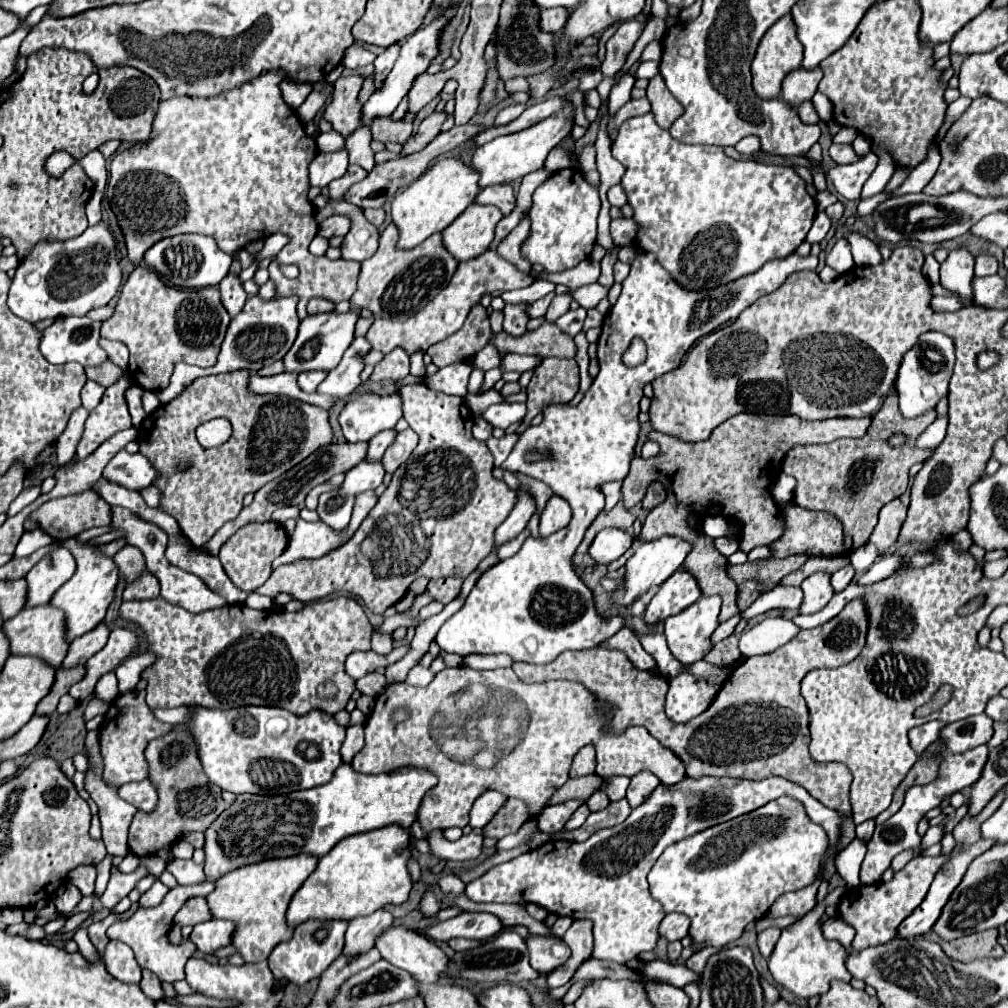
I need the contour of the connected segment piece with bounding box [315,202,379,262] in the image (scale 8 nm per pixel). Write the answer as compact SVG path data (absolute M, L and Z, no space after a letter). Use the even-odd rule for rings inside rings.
M329 202L327 206L316 212L315 220L317 224L320 224L334 214L345 214L353 220L351 230L347 232L347 236L341 244L341 258L357 260L357 262L371 258L373 252L377 250L379 232L373 224L367 222L367 218L363 216L363 210L353 204L347 204L347 202Z

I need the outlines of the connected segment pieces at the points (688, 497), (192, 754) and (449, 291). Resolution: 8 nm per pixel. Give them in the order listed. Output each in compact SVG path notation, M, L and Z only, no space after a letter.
M737 414L737 416L729 418L727 422L723 422L719 428L715 428L711 438L703 440L703 442L683 442L679 438L671 438L669 435L652 431L648 437L649 440L656 441L660 445L659 456L649 458L649 460L645 460L641 456L633 458L631 472L623 480L623 488L621 488L623 504L625 504L625 508L631 508L637 502L641 502L649 484L653 484L653 482L663 484L667 498L659 506L655 506L655 510L649 512L649 516L643 522L643 528L641 528L641 540L655 540L659 536L683 536L685 540L689 540L693 544L693 550L689 552L687 560L683 562L683 568L697 576L697 582L701 586L703 596L715 596L717 594L717 596L723 598L719 620L725 622L727 618L731 618L739 610L747 609L762 594L763 587L757 580L750 580L739 586L737 591L737 584L727 576L727 564L729 564L727 558L721 556L715 550L713 538L709 538L707 534L689 526L689 514L693 512L699 518L703 518L707 514L723 514L727 518L740 521L741 538L739 538L739 544L743 544L743 550L747 554L757 546L771 546L774 541L782 536L785 522L783 516L779 518L779 509L769 496L769 486L771 486L773 478L779 474L781 460L785 458L785 454L795 446L827 444L827 442L833 442L833 440L839 440L839 438L863 438L867 434L869 424L871 424L869 416L863 416L863 418L831 418L831 420L821 420L821 422L807 422L807 420L803 420L799 416L791 416L791 414L787 414L787 416L779 416L779 414Z
M171 732L149 742L145 756L149 762L149 780L159 792L159 806L151 814L137 812L129 828L129 850L135 856L153 856L163 848L171 848L187 832L205 832L227 808L221 798L221 788L207 780L189 732Z
M489 248L487 252L483 252L477 258L471 258L467 262L461 262L455 276L451 278L449 286L445 290L441 290L421 312L417 312L415 316L411 316L405 322L393 322L393 320L383 320L377 318L369 332L367 332L367 340L371 342L373 350L379 350L383 354L389 354L395 348L403 348L409 356L415 352L427 352L429 346L445 340L447 336L455 334L467 314L471 312L471 308L475 304L479 304L479 300L485 294L493 294L493 292L505 292L505 290L515 290L515 288L525 288L533 282L533 278L525 272L519 272L519 268L515 268L515 264L509 264L507 260L503 260L497 250Z

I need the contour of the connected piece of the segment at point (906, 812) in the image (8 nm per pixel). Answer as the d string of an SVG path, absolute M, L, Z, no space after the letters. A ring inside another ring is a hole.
M977 746L977 748L967 750L963 754L947 754L943 758L941 768L939 768L939 776L931 784L909 788L907 794L905 794L905 804L901 806L901 810L895 816L891 816L891 822L887 820L887 822L879 824L875 828L875 834L873 834L871 842L867 842L867 856L861 864L861 884L867 886L867 884L879 882L883 872L889 868L891 860L899 852L903 852L907 848L917 848L919 842L921 842L921 836L917 834L917 824L925 816L925 812L929 812L931 808L937 808L951 794L961 792L967 786L975 784L981 776L981 770L983 770L985 762L987 762L987 746Z

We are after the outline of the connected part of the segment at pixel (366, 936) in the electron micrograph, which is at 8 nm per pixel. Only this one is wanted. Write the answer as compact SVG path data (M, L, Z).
M377 910L365 918L355 918L349 922L345 932L345 950L343 956L355 958L369 952L375 946L375 940L393 924L393 916L387 910Z

